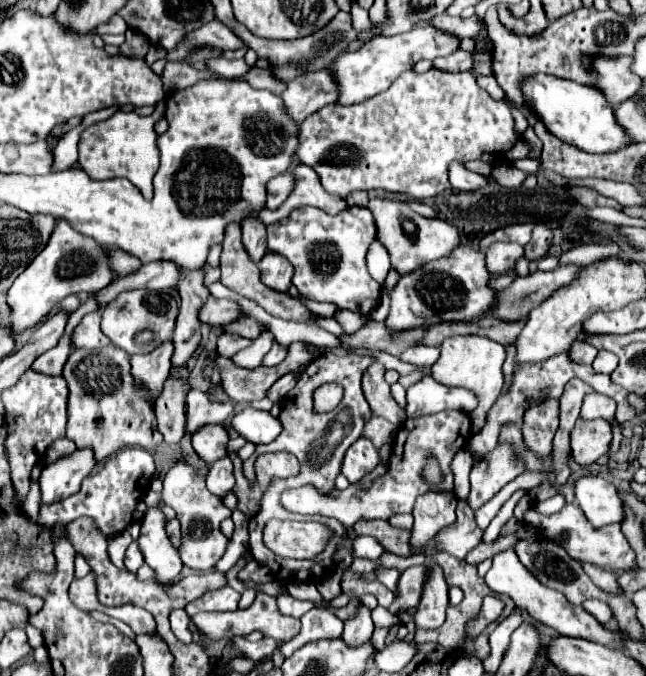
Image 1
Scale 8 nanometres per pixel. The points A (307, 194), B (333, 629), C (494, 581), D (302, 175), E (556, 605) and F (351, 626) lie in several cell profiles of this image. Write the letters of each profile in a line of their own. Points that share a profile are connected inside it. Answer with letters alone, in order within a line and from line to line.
A D
B
C E
F

